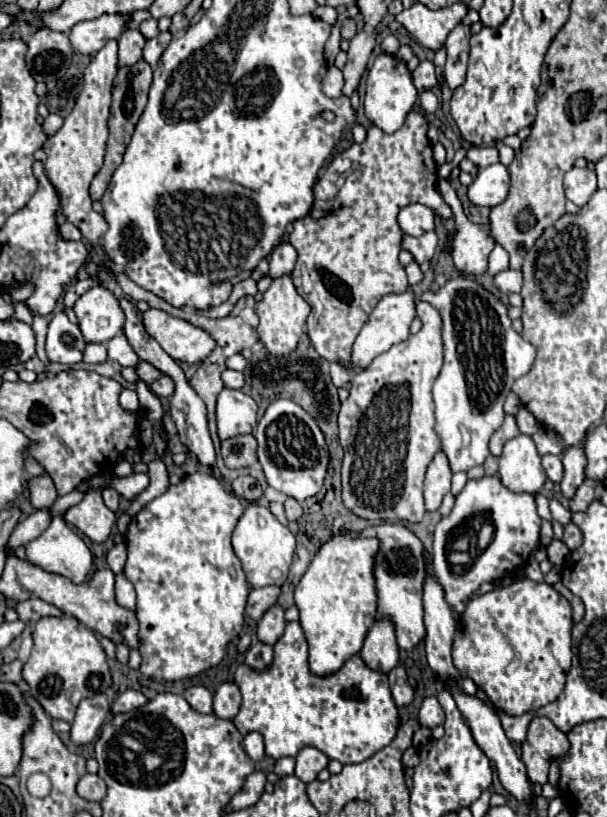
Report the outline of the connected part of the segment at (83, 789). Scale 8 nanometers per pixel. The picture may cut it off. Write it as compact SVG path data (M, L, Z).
M83 775L77 783L77 793L87 801L101 801L105 797L105 783L99 775Z

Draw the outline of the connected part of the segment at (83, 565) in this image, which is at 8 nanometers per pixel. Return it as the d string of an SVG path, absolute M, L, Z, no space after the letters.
M53 517L51 525L47 527L47 531L29 541L25 545L25 551L27 551L27 561L31 565L37 565L41 567L43 571L49 571L49 573L55 573L55 575L63 575L67 579L71 579L73 583L83 583L87 579L87 573L91 569L91 563L93 563L93 557L91 557L91 551L89 547L85 545L85 541L69 527L63 517Z

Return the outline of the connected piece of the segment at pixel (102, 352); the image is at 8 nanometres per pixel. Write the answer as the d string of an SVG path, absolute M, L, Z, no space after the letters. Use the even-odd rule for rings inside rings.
M87 343L83 351L83 361L85 363L103 363L107 359L107 349L103 343Z

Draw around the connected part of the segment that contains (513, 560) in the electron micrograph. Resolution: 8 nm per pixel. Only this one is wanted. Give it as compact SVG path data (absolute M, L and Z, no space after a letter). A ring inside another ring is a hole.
M485 475L469 481L457 495L453 511L435 527L433 537L433 573L445 589L447 603L457 611L465 611L465 599L487 581L495 581L513 573L525 563L539 545L541 519L531 493L515 493L507 489L497 475ZM483 533L489 533L483 537Z

